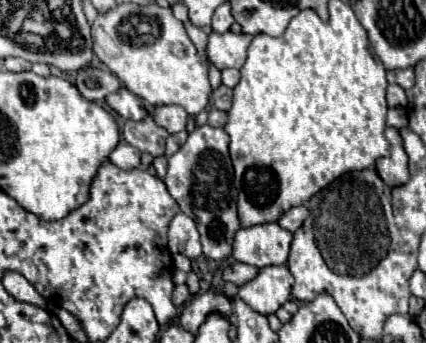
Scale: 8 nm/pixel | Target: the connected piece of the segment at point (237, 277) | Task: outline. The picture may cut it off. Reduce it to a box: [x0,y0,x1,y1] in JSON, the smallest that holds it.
[222,262,258,286]

